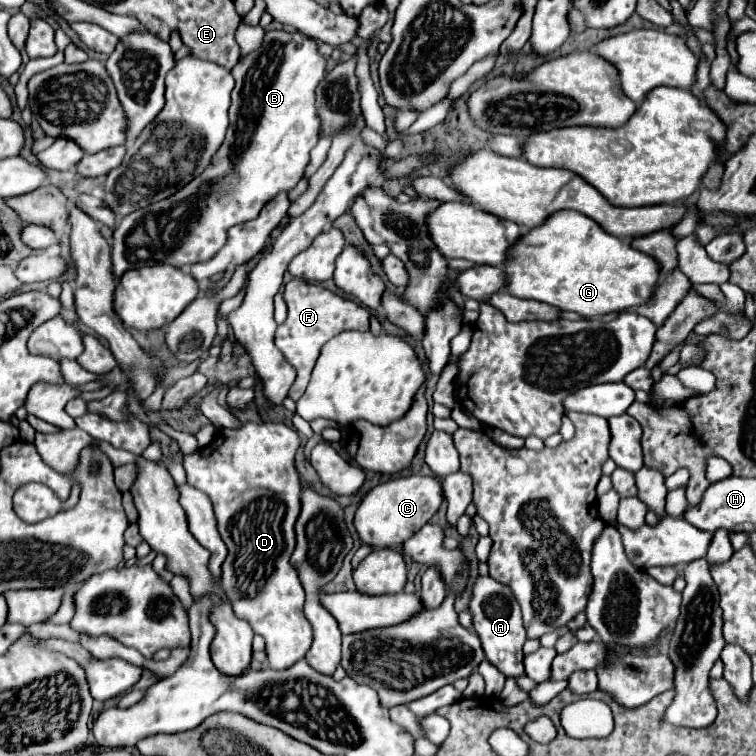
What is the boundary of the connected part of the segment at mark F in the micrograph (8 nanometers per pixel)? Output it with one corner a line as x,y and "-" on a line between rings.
294,278
292,282
288,282
284,286
282,298
288,306
288,318
284,324
278,326
276,330
276,346
284,352
284,356
288,358
288,362
296,368
298,378
290,390
290,398
294,402
298,402
308,386
310,380
310,372
318,360
320,348
334,336
338,336
340,332
346,330
354,330
354,332
366,332
368,324
370,324
370,312
364,310
364,306
354,304
352,300
346,300
318,284
306,284
300,282
298,278

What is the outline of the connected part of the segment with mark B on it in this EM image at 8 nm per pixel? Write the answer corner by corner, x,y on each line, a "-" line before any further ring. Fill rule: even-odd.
270,30
264,34
262,46
242,56
232,68
236,88
232,90
230,126
222,146
212,156
206,170
172,194
144,210
136,210
120,220
114,232
112,244
112,266
116,278
134,266
170,264
184,266
210,260
228,240
228,230
236,224
248,222
258,216
262,206
276,194
292,190
310,162
310,150
320,138
320,116
316,110
316,88
326,78
326,60
318,52
314,38
304,32
280,32

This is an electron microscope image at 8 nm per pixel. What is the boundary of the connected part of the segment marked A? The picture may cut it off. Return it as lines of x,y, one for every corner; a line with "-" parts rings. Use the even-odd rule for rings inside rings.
478,578
476,586
474,586
474,598
470,602
470,610
474,616
474,628
482,640
482,648
486,652
486,658
506,676
512,674
516,678
526,676
524,672
524,654
522,654
522,646
526,642
526,630
522,624
522,610
520,604
516,600
516,596
512,594
512,590
500,582
496,582
494,578

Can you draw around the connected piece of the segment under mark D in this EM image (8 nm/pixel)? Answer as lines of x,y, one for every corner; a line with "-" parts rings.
248,422
238,430
218,432
208,446
184,456
188,484
208,494
214,506
220,536
228,546
228,558
222,564
222,590
226,592
234,614
246,620
254,634
260,634
266,640
266,654
272,670
286,670
288,666
294,666
298,660
304,660
312,646
312,626
304,616
306,592
290,564
290,554
296,544
294,524
300,514
300,480
294,468
294,454
298,446
300,436
294,428
280,422

